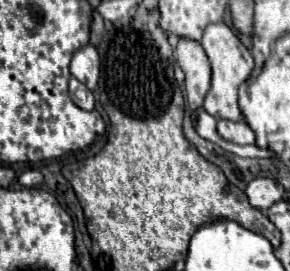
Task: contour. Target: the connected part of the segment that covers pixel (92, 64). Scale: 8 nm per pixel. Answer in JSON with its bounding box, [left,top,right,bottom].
[70,44,100,90]

